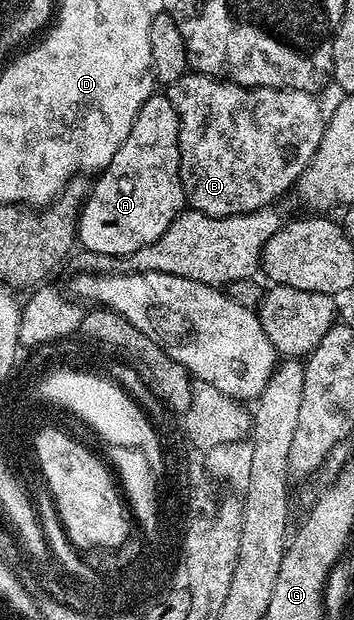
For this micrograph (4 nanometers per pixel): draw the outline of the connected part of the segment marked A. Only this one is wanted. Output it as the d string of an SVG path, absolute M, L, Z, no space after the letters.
M153 92L146 104L142 104L122 148L118 148L110 164L99 171L93 181L92 191L80 209L76 237L87 253L105 254L113 260L123 259L146 244L154 244L154 240L158 240L158 236L162 236L162 232L166 232L166 228L170 228L172 221L185 209L184 189L180 179L179 135L180 121L174 104L170 104L167 93Z

